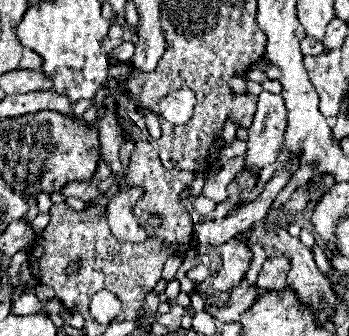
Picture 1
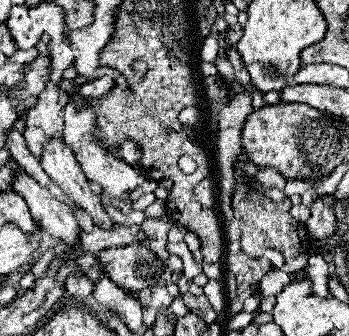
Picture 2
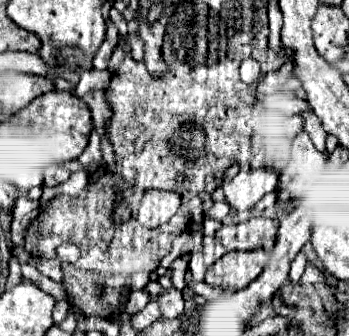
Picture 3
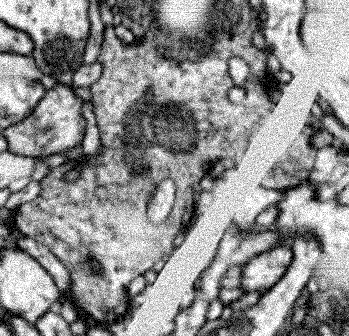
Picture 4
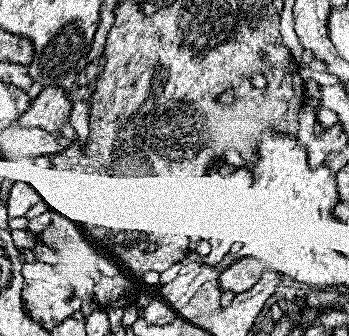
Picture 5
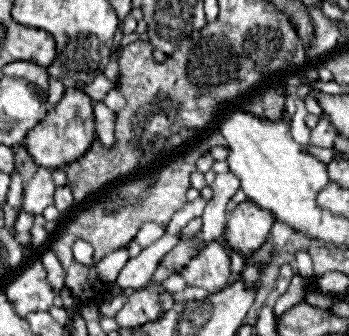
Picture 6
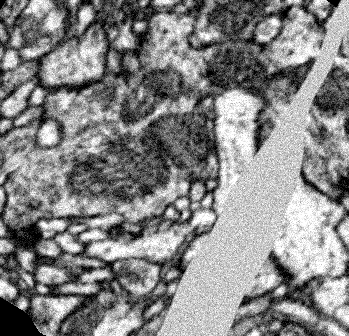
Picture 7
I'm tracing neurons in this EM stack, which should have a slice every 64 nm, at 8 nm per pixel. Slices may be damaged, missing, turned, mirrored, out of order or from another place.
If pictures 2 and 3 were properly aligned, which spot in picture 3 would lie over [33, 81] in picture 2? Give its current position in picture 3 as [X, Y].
[319, 92]

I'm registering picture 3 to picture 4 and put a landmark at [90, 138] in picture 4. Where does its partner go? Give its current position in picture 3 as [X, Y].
[93, 147]

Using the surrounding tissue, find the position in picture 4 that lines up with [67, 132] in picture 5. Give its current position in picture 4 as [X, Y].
[78, 123]

